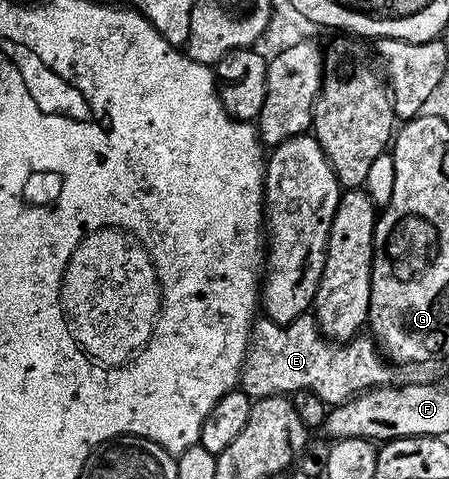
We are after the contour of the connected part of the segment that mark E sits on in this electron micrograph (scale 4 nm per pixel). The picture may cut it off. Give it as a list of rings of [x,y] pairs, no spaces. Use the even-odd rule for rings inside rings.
[[[310,313],[286,324],[274,322],[266,316],[256,317],[251,327],[251,342],[239,373],[238,389],[244,390],[253,400],[292,396],[298,390],[313,390],[321,401],[332,408],[376,386],[432,381],[430,365],[422,362],[392,364],[374,337],[363,337],[356,336],[349,342],[325,338],[322,328]]]

